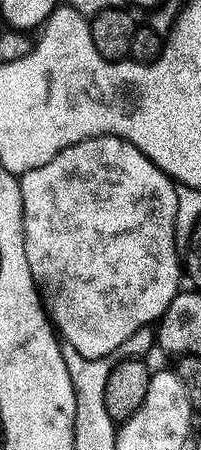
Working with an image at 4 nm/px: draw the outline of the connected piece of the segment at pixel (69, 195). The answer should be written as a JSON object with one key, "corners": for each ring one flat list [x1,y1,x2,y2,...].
{"corners":[[114,136,91,138,87,142,79,142,79,146,71,146,55,158,55,162,47,162,47,166,39,166,39,170,31,170,20,177,23,194,23,214,25,215,25,249,27,262,31,266,31,274,37,283,37,291,41,293,41,303,49,313,50,321,64,343,75,346,79,354,88,360,107,360,116,357,121,347,136,333,152,327,160,322,165,312,175,302,183,285,183,256,176,248,176,215,179,199,176,193,178,185,151,158,147,158,131,142,120,140]]}

